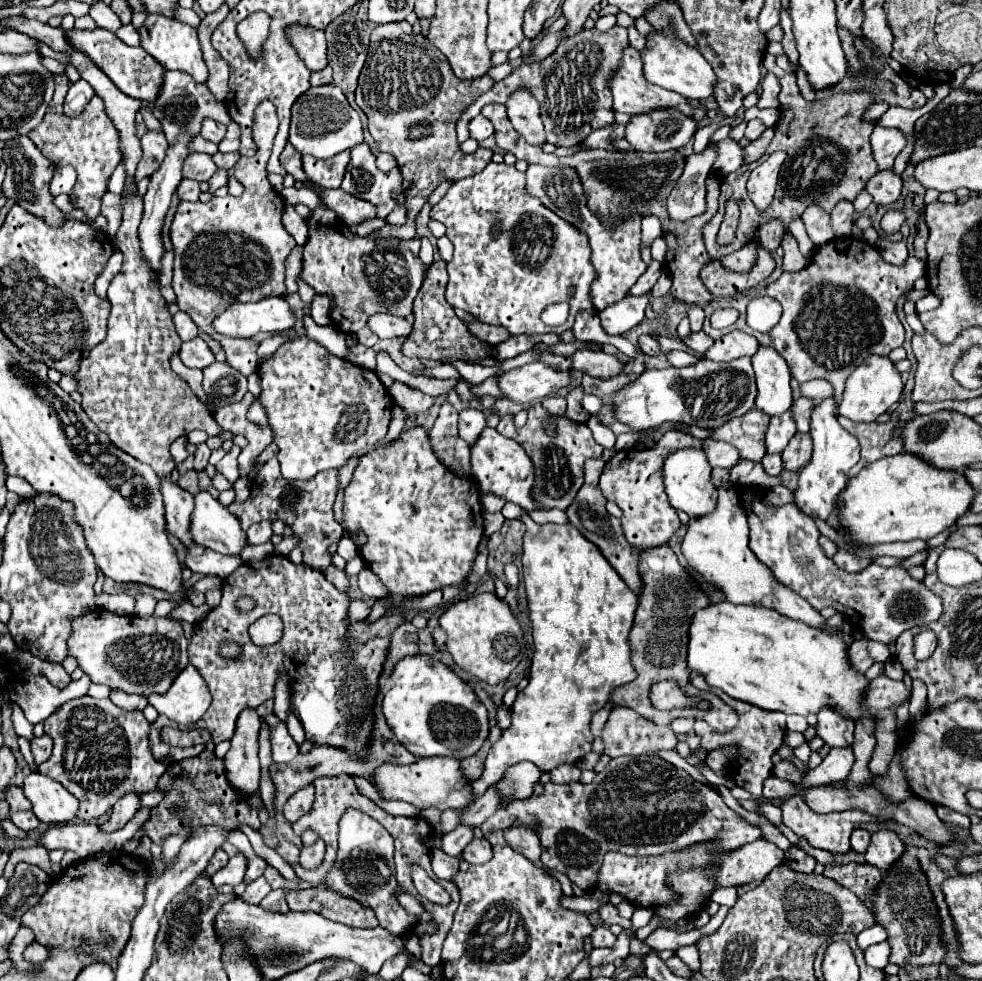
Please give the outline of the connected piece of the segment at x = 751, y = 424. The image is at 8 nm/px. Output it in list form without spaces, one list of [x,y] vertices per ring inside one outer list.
[[[750,409],[748,413],[744,413],[744,417],[726,421],[720,429],[713,430],[712,439],[732,443],[742,459],[762,461],[762,457],[766,455],[764,433],[768,429],[768,421],[770,417],[766,413]]]

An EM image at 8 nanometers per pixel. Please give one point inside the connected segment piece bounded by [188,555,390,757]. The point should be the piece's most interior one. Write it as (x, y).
(333, 683)

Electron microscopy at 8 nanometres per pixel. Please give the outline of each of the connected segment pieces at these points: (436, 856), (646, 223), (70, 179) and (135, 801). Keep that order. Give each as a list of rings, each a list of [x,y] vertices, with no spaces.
[[[434,849],[434,851],[432,851],[432,869],[434,869],[436,877],[440,877],[440,879],[450,879],[452,873],[458,871],[458,859],[446,855],[446,853],[440,851],[440,849]]]
[[[646,215],[642,219],[642,247],[650,245],[656,237],[662,235],[662,223],[656,215]]]
[[[72,166],[56,167],[52,183],[50,183],[50,193],[60,195],[60,193],[70,193],[72,185],[75,185],[75,171]]]
[[[130,791],[130,793],[126,793],[126,795],[114,805],[110,821],[100,823],[100,829],[104,829],[106,833],[108,833],[108,831],[118,831],[118,829],[122,829],[138,811],[140,811],[140,793]]]

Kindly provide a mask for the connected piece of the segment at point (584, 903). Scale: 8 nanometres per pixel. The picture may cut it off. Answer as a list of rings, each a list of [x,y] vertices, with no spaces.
[[[562,897],[562,905],[566,905],[572,911],[580,911],[580,913],[590,913],[590,911],[600,911],[600,907],[604,905],[600,899],[586,899],[586,897]]]

